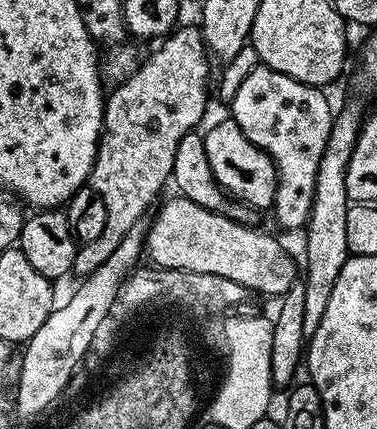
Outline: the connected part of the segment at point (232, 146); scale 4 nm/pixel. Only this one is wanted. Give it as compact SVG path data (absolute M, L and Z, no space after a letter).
M225 117L222 123L215 124L210 131L206 130L204 136L207 161L211 161L211 173L215 173L215 181L222 191L250 209L272 208L277 192L277 164L271 156L247 141L243 129L239 129L239 125L231 117Z

